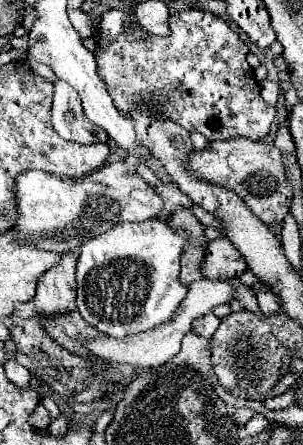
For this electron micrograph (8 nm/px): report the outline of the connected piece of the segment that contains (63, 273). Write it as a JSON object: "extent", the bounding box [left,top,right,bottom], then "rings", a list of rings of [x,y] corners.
{"extent":[32,253,76,321],"rings":[[[66,253],[62,261],[48,269],[40,283],[36,297],[32,299],[36,305],[36,313],[42,321],[50,319],[50,315],[66,315],[76,309],[76,281],[74,281],[76,257]]]}

